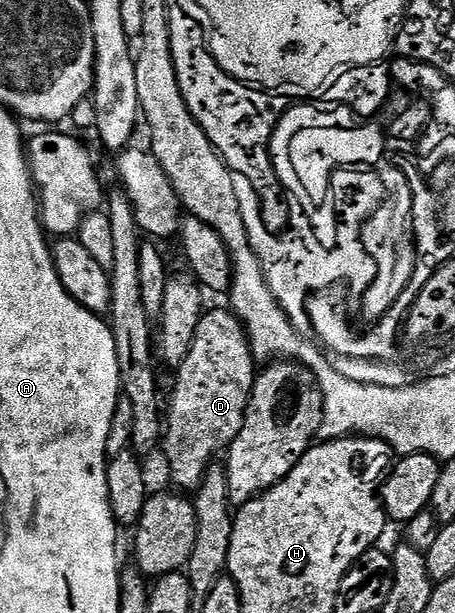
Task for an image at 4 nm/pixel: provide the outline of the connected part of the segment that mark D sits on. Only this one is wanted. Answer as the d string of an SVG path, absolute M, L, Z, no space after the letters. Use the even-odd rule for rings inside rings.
M209 311L202 314L199 329L187 361L176 368L177 384L173 396L167 399L167 426L163 431L163 451L173 474L174 488L185 493L196 492L205 471L226 450L243 429L245 410L253 392L255 360L249 347L245 324L229 311Z

